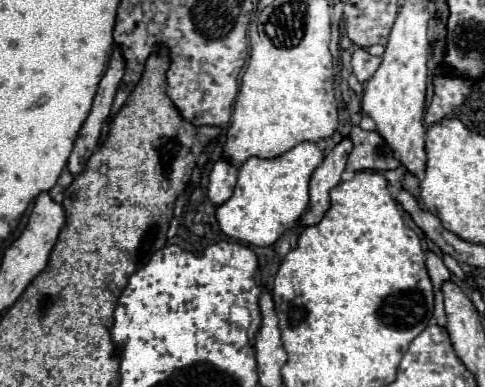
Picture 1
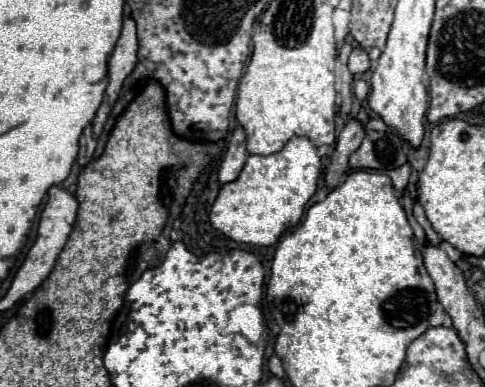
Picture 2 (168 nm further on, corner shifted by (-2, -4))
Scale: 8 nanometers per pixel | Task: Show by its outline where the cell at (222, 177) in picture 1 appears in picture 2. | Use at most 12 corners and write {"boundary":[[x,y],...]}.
{"boundary":[[240,124],[232,132],[222,160],[220,184],[238,178],[246,152],[246,132]]}

